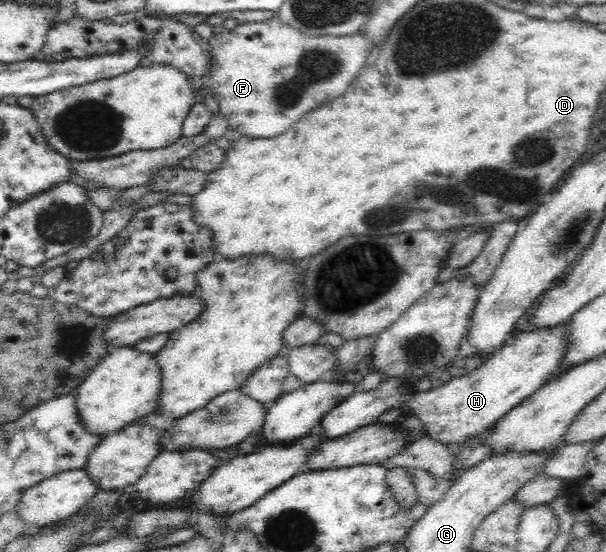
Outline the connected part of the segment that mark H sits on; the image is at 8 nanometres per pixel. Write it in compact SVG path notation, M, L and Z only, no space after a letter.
M567 320L554 326L534 327L509 338L494 351L480 368L468 376L454 378L449 382L412 396L405 410L418 415L425 436L444 443L462 442L490 425L496 424L507 412L540 390L558 372L566 348L570 344Z

